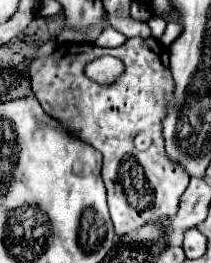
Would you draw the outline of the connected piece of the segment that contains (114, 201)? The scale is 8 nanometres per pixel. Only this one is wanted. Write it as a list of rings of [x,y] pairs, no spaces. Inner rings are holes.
[[[128,38],[124,46],[118,48],[100,48],[90,42],[82,44],[64,44],[56,46],[56,50],[44,58],[36,58],[30,64],[30,80],[32,90],[44,112],[58,120],[70,134],[88,142],[98,152],[102,152],[102,182],[108,190],[108,208],[114,230],[118,236],[126,236],[136,232],[140,226],[148,222],[156,222],[164,216],[174,216],[178,210],[178,200],[188,186],[188,172],[172,162],[164,150],[162,138],[162,118],[168,114],[168,106],[172,106],[172,74],[166,66],[168,48],[164,48],[158,40],[148,38]],[[100,56],[116,56],[124,64],[122,76],[118,76],[112,84],[98,84],[84,74],[88,62]]]

